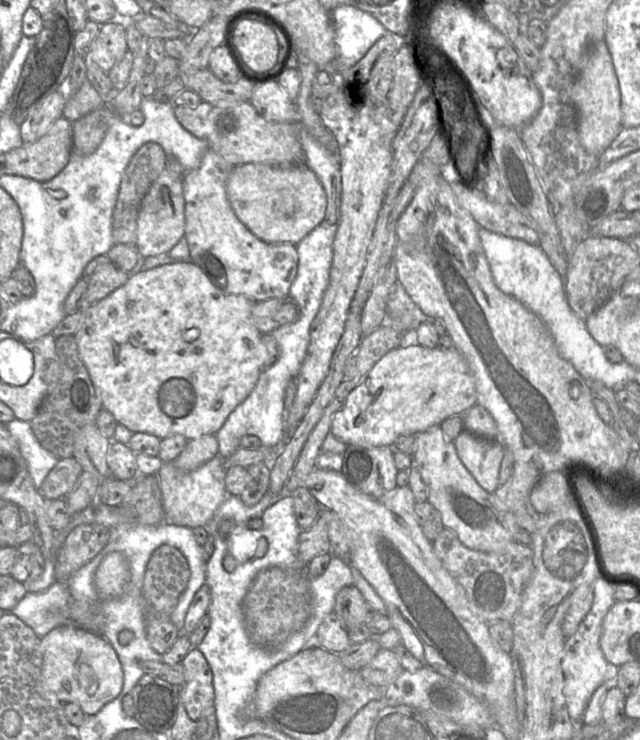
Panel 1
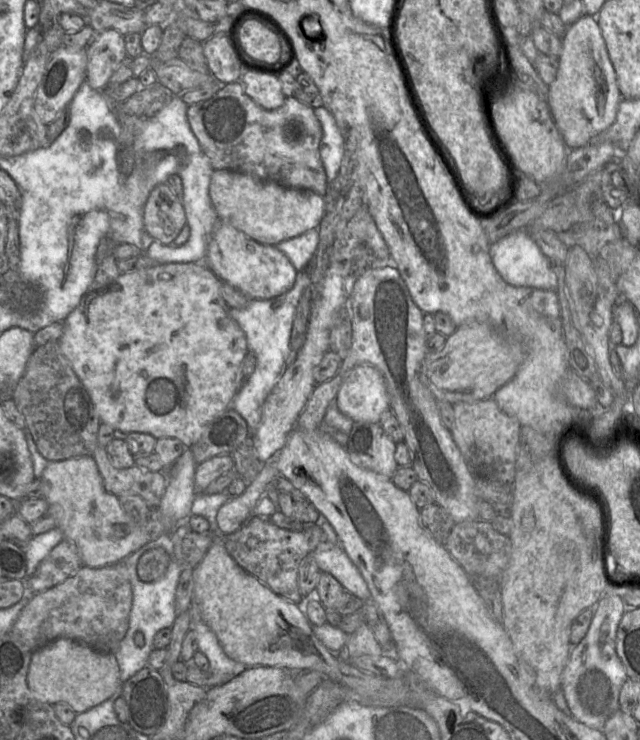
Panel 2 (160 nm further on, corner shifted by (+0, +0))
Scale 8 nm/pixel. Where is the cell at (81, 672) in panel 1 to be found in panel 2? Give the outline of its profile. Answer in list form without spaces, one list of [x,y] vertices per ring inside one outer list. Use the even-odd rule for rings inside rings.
[[[57,638],[36,649],[31,657],[27,684],[42,702],[69,704],[82,713],[110,698],[120,680],[120,669],[114,653],[98,651],[80,641]]]

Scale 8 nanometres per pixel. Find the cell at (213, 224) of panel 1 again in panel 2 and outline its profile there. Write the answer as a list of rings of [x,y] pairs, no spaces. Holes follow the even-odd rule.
[[[222,220],[210,237],[204,264],[220,280],[250,299],[269,300],[286,293],[293,287],[297,275],[290,260],[276,246],[256,242]]]

